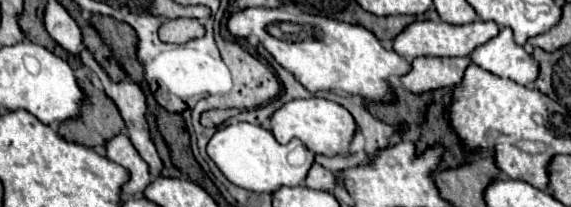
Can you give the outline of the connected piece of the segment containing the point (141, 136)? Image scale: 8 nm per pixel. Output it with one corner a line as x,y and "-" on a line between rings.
86,48
80,53
80,58
84,65
102,79
106,95
118,105
118,109
126,121
126,127
128,127
128,133
130,133
130,139
132,139
136,151
150,165
152,175
158,177
164,163
162,163
162,159
160,159
160,155
152,143
150,129
146,123
146,95
130,79
114,83

